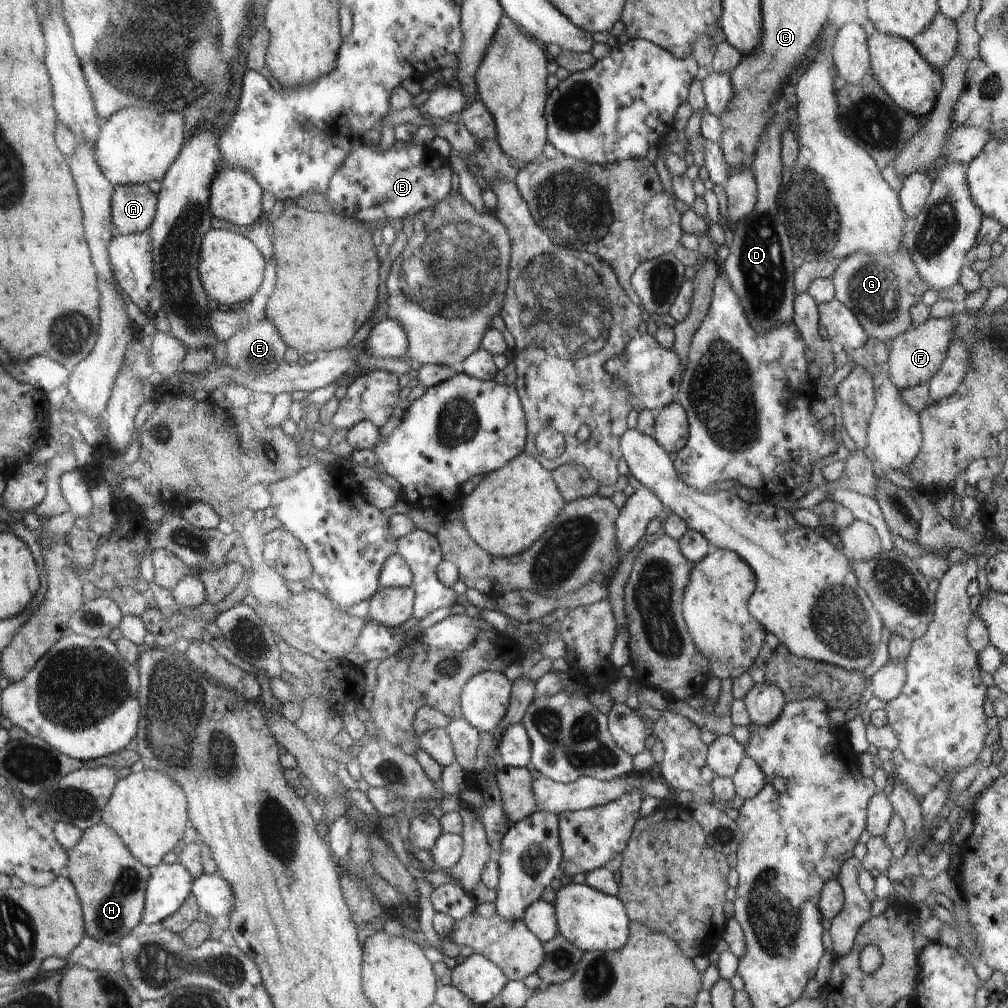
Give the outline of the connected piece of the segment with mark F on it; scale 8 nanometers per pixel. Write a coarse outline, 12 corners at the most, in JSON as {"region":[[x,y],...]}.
{"region":[[929,317],[895,336],[887,361],[899,389],[941,369],[954,319]]}

